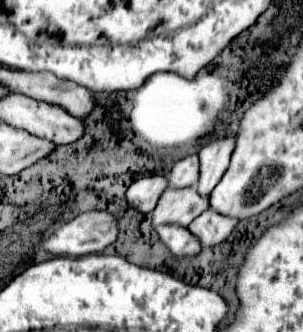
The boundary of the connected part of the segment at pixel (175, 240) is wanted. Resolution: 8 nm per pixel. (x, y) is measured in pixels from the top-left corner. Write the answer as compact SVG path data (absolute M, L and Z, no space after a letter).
M156 227L160 241L168 247L168 251L172 253L174 259L186 259L186 257L194 257L200 253L198 247L198 239L194 239L194 235L190 235L188 229L182 227Z

